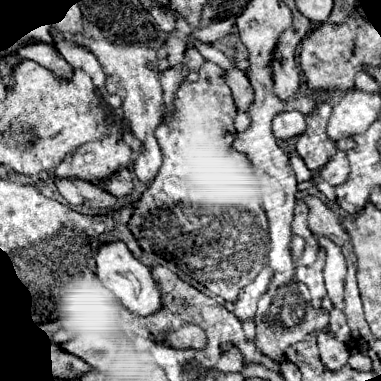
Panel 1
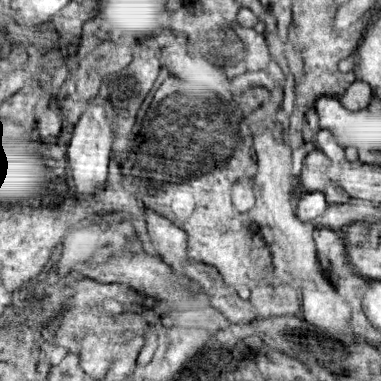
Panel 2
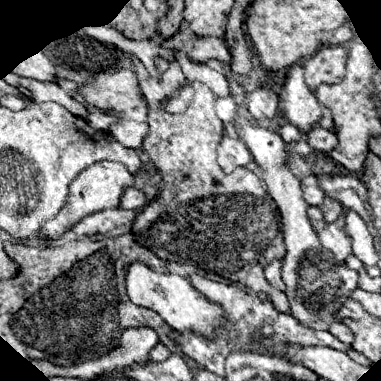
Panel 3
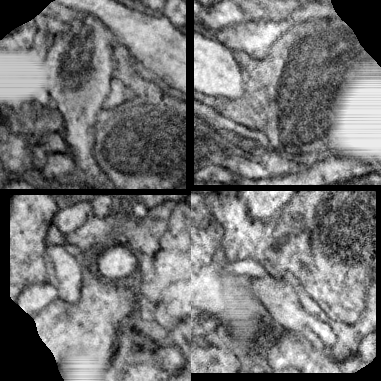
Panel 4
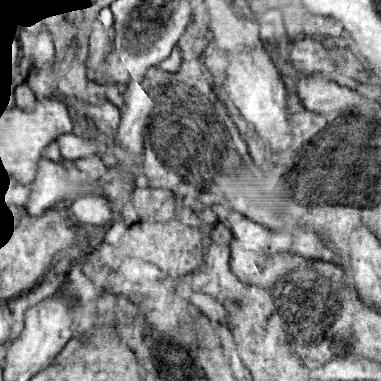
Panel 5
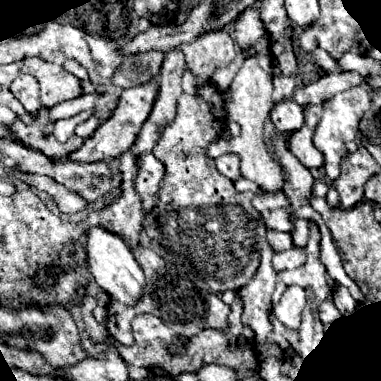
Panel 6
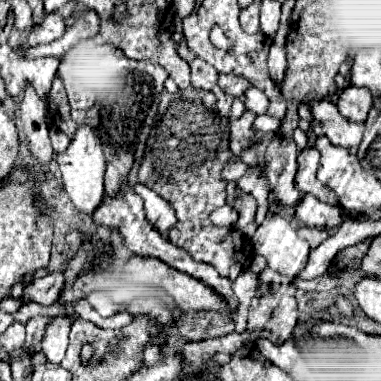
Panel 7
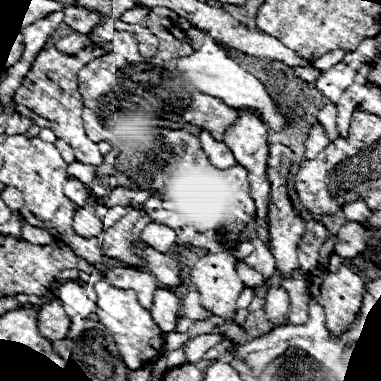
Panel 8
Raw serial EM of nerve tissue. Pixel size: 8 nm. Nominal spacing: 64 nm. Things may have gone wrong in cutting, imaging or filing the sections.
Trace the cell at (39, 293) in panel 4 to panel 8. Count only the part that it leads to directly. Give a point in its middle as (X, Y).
(139, 340)

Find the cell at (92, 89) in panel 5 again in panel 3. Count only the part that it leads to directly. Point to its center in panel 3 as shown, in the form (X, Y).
(330, 209)

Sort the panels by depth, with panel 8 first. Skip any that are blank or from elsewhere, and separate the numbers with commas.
8, 7, 6, 2, 1, 3, 5, 4

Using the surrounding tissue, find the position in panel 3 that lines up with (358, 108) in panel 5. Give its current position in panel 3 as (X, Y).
(110, 357)

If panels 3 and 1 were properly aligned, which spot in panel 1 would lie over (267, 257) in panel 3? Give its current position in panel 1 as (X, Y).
(248, 275)

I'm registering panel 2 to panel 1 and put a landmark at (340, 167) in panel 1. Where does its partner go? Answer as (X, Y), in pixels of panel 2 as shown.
(334, 142)

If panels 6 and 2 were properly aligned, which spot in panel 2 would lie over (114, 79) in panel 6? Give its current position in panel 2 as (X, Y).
(177, 324)

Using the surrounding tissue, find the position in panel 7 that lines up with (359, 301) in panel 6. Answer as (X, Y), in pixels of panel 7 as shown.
(284, 13)

